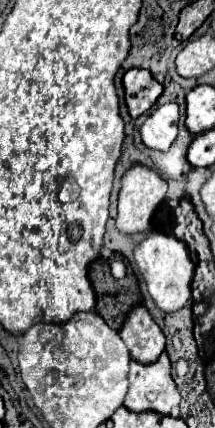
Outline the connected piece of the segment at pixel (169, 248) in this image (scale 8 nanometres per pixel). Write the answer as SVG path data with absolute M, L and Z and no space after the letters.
M156 232L134 248L134 258L146 280L148 292L160 310L176 312L186 306L186 302L192 298L194 266L192 266L192 258L188 258L188 246L184 246L184 242L180 242L172 234Z

